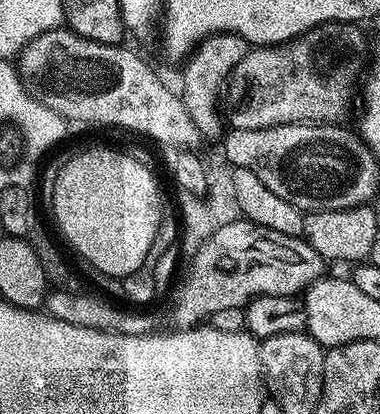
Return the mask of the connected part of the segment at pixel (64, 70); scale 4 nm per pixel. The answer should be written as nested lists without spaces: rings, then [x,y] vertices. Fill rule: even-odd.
[[[57,28],[55,30],[47,30],[42,32],[36,38],[31,38],[25,43],[22,50],[18,54],[18,73],[20,75],[20,83],[23,84],[24,89],[34,100],[38,100],[46,108],[50,108],[59,118],[72,122],[97,122],[100,126],[121,126],[124,130],[133,130],[136,134],[145,134],[148,138],[153,138],[156,142],[161,142],[161,147],[189,147],[196,148],[202,142],[198,128],[194,128],[194,120],[190,120],[190,112],[186,112],[186,104],[183,97],[179,93],[176,94],[159,78],[158,75],[152,71],[152,66],[144,58],[139,58],[132,50],[127,50],[127,45],[121,44],[118,46],[107,46],[106,44],[98,44],[86,40],[82,36],[78,36],[72,30],[67,28]]]

